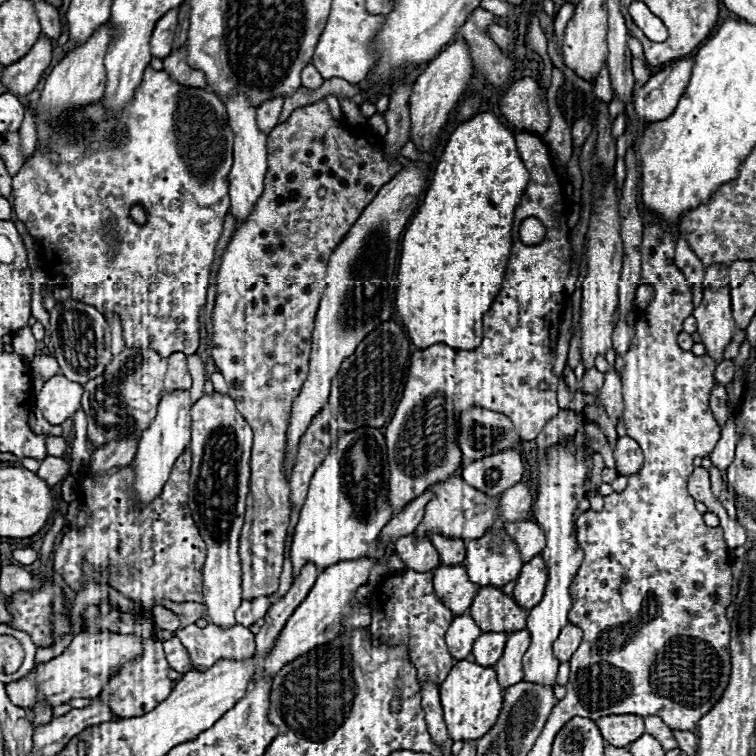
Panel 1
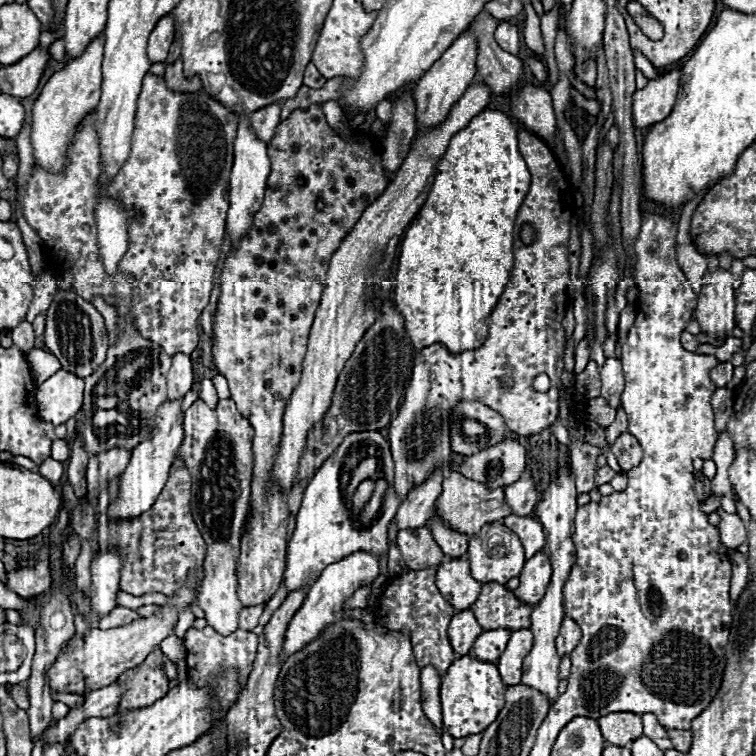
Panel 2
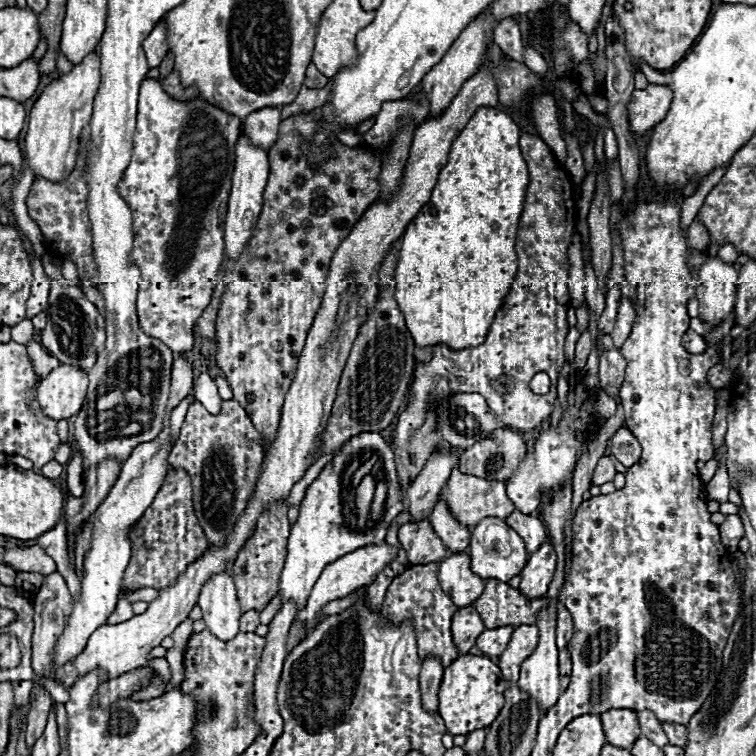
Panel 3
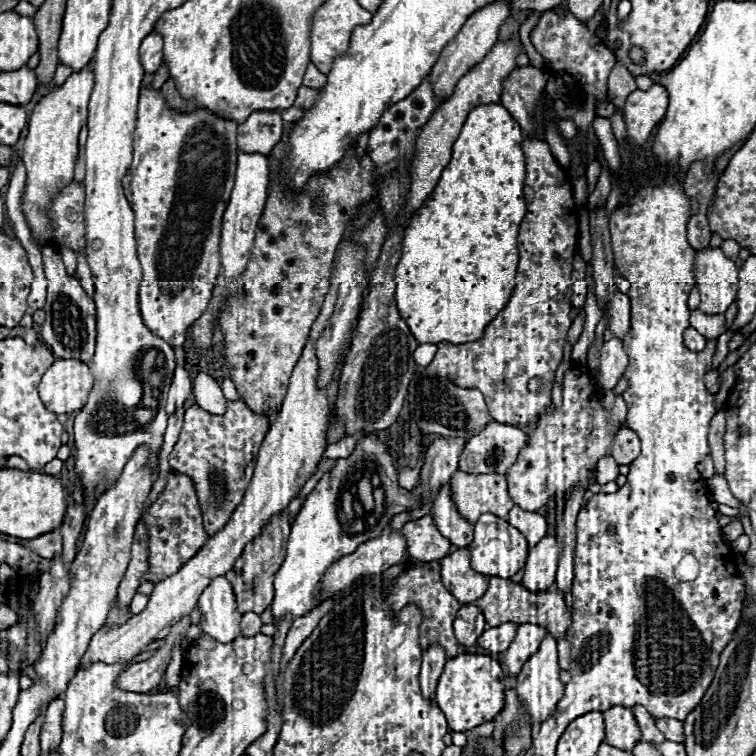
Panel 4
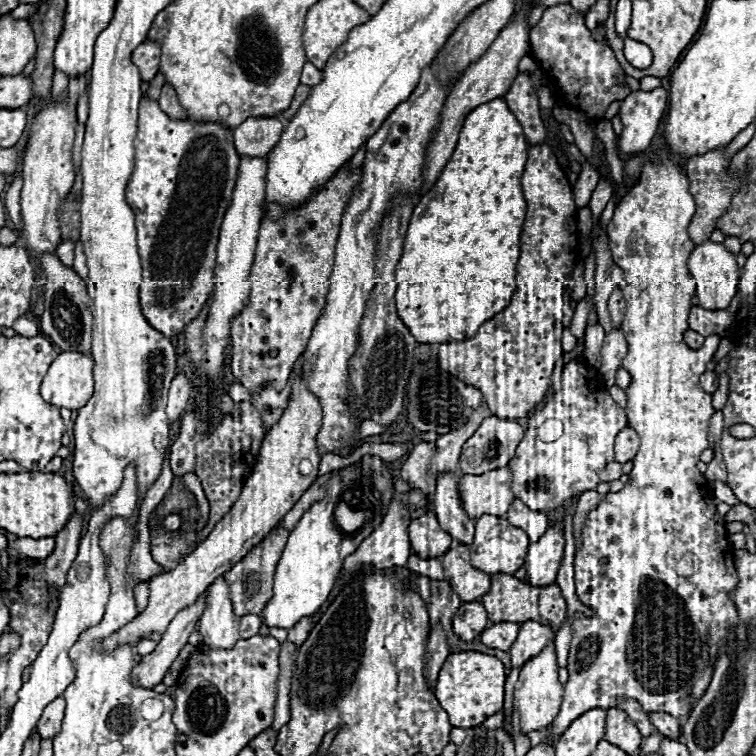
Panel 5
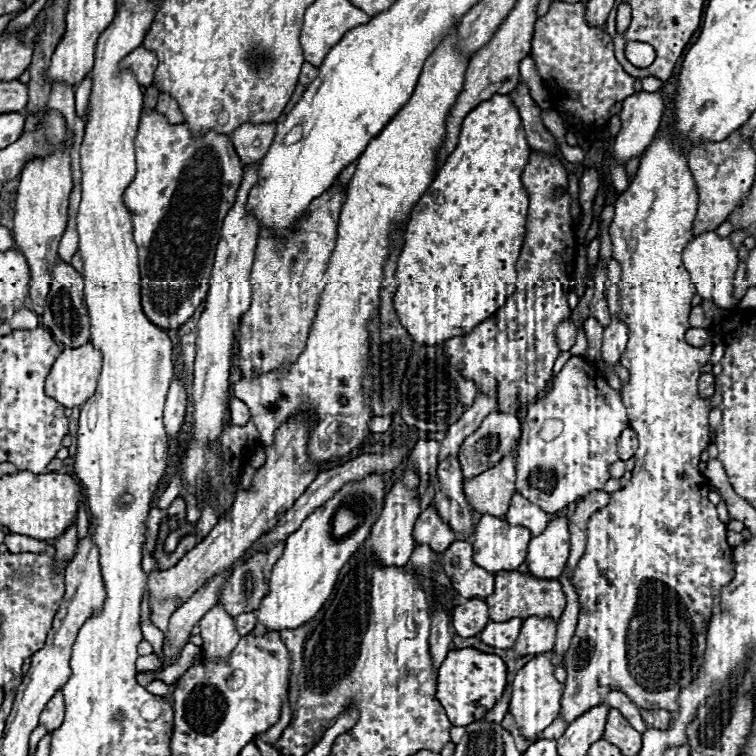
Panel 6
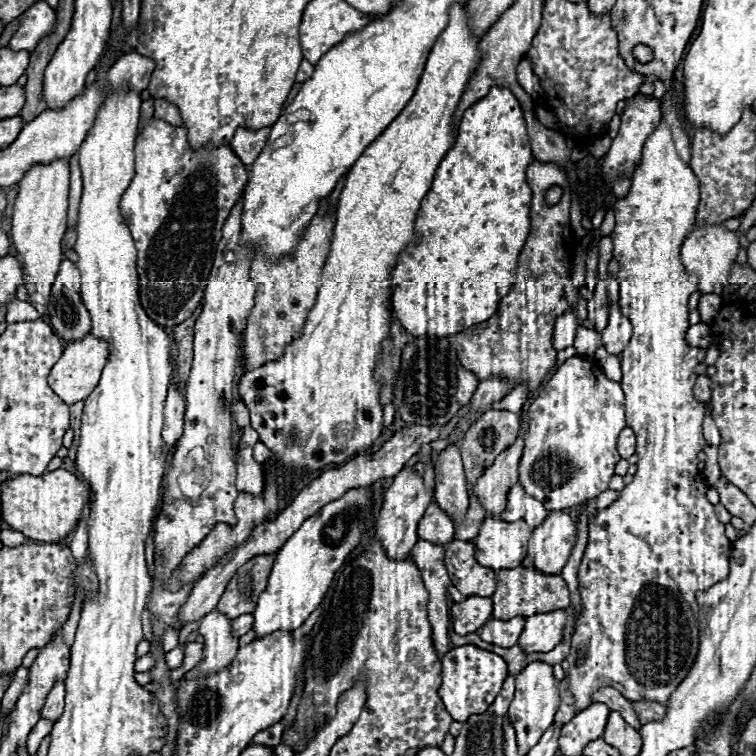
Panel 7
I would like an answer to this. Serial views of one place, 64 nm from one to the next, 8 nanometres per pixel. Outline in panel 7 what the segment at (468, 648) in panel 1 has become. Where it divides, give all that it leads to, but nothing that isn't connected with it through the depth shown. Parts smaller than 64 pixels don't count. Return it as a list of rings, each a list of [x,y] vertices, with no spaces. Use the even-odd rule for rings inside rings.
[[[466,596],[462,602],[456,602],[450,610],[454,630],[464,636],[482,628],[492,616],[492,600],[482,596]]]

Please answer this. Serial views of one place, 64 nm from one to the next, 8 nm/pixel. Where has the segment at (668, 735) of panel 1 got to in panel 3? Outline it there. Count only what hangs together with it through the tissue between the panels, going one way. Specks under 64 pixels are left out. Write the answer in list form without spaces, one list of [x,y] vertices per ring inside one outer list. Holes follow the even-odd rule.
[[[640,710],[636,712],[638,720],[640,720],[640,728],[642,728],[642,736],[646,736],[648,740],[652,740],[656,746],[664,746],[668,744],[668,738],[664,734],[664,730],[660,728],[660,722],[656,720],[656,716],[650,710]]]

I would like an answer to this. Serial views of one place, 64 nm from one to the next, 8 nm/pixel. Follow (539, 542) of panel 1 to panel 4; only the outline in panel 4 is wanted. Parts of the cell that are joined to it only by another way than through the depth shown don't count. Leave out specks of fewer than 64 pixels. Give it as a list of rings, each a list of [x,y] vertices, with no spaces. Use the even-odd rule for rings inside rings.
[[[514,506],[508,514],[508,522],[526,536],[530,548],[532,544],[538,544],[540,538],[546,536],[546,518],[538,512],[528,512],[522,510],[520,506]]]

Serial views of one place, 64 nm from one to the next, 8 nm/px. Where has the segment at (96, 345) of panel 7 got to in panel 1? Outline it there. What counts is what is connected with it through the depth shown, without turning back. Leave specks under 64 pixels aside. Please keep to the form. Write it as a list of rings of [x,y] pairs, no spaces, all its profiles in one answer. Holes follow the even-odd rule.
[[[56,374],[44,382],[42,390],[38,392],[36,406],[50,424],[62,424],[74,416],[76,410],[80,410],[82,392],[82,384],[68,380],[64,374]]]

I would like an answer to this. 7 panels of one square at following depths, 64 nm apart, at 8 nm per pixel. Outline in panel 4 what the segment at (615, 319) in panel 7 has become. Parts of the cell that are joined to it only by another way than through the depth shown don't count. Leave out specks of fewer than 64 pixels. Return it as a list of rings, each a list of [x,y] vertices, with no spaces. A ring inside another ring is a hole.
[[[612,338],[608,342],[604,342],[602,350],[600,350],[600,384],[606,390],[612,390],[616,386],[616,382],[620,380],[620,376],[624,374],[624,368],[628,366],[628,354],[622,346],[622,342],[618,338]]]

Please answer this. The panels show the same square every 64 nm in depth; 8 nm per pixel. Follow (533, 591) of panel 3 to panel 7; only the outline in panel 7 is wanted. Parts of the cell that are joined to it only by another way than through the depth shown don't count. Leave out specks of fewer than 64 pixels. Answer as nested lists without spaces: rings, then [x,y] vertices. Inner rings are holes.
[[[562,510],[550,512],[550,516],[546,516],[546,520],[542,522],[542,526],[538,526],[530,538],[528,544],[528,556],[534,560],[534,568],[538,568],[544,574],[560,574],[564,564],[568,562],[572,548],[576,542],[576,524],[574,518]]]

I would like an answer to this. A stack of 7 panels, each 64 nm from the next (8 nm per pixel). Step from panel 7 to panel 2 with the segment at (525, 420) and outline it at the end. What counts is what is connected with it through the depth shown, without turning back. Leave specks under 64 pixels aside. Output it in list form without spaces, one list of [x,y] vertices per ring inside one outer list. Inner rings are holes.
[[[452,470],[442,484],[442,494],[436,500],[436,514],[440,514],[448,526],[456,528],[458,532],[464,534],[476,534],[486,522],[496,522],[508,516],[512,510],[506,502],[504,488],[486,488],[486,484],[480,484],[476,480],[468,480],[466,476],[460,476],[460,472]]]

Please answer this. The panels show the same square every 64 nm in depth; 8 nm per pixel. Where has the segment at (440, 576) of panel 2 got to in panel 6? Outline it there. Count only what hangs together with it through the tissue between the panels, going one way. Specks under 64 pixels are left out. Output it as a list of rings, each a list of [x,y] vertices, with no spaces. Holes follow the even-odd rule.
[[[452,542],[442,554],[442,566],[464,600],[486,598],[494,592],[494,574],[474,564],[470,542]]]

